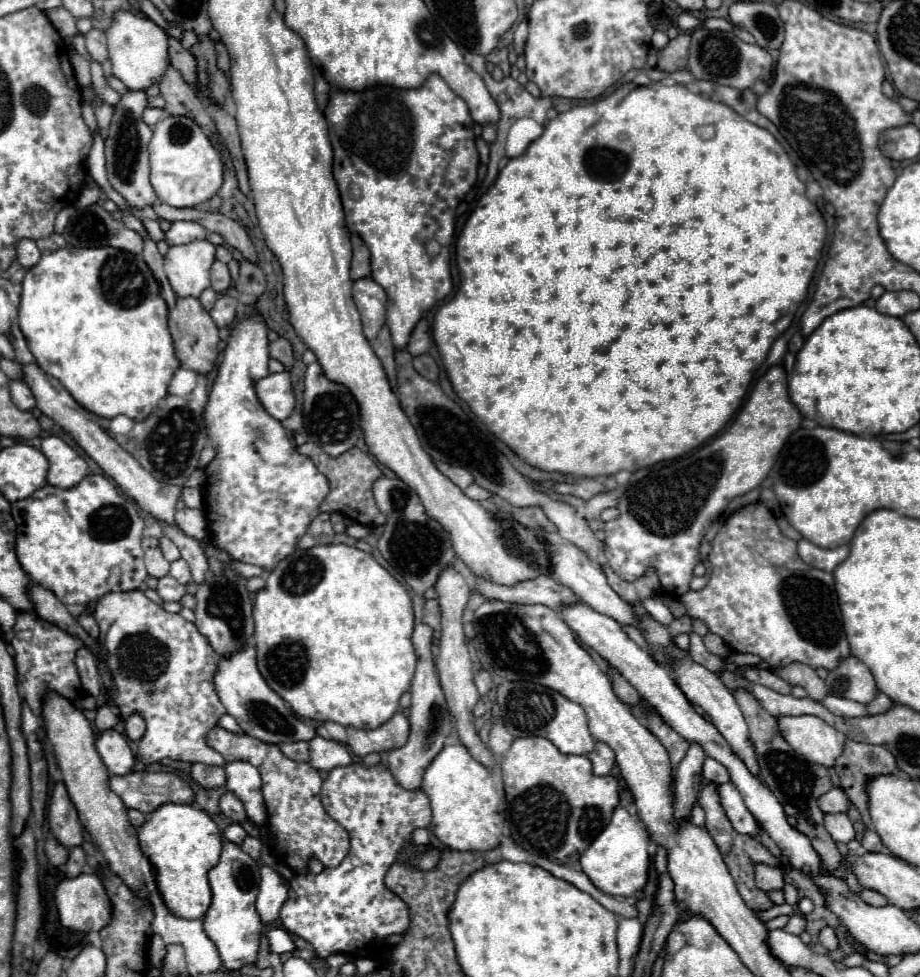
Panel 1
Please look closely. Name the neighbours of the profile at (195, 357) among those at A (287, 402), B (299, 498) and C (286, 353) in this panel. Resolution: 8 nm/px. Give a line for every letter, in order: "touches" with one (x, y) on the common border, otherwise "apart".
A: apart
B: touches (218, 361)
C: apart

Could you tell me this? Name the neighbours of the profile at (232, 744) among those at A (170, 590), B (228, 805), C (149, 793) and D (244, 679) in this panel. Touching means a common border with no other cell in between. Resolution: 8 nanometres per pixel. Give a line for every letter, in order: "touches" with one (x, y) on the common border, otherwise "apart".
A: apart
B: apart
C: apart
D: touches (260, 739)

